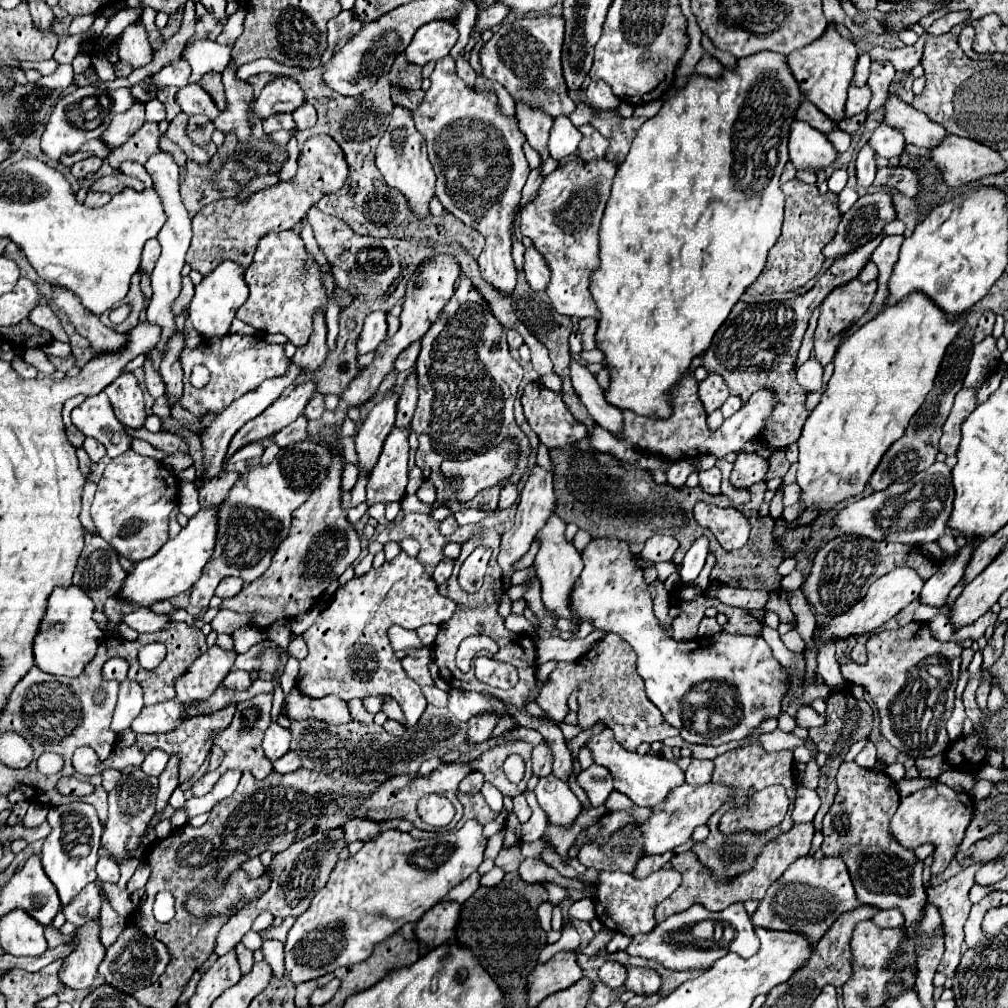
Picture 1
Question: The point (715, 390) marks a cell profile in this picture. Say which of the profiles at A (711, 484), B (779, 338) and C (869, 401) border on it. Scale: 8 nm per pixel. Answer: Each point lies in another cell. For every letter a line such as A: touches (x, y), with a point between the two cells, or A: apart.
A: apart
B: touches (723, 380)
C: apart

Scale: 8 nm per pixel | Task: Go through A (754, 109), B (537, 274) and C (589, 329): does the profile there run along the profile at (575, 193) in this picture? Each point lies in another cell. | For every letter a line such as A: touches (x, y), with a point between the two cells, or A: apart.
A: touches (598, 243)
B: touches (545, 262)
C: touches (589, 316)

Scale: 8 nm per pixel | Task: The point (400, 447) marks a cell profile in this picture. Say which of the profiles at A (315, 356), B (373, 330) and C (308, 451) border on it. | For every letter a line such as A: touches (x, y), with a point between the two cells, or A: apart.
A: apart
B: apart
C: apart

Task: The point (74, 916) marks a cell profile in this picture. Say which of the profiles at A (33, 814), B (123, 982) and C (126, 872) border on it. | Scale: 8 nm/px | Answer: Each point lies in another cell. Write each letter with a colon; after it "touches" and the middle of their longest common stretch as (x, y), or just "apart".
A: apart
B: apart
C: apart

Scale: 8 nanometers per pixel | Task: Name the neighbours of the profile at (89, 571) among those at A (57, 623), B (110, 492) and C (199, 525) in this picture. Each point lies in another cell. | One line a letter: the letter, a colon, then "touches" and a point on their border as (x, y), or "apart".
A: touches (93, 604)
B: touches (108, 543)
C: touches (122, 584)

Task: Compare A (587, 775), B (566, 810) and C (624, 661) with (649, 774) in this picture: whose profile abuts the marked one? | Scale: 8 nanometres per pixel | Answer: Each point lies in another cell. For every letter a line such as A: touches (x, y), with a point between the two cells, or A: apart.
A: touches (608, 771)
B: apart
C: touches (618, 741)

